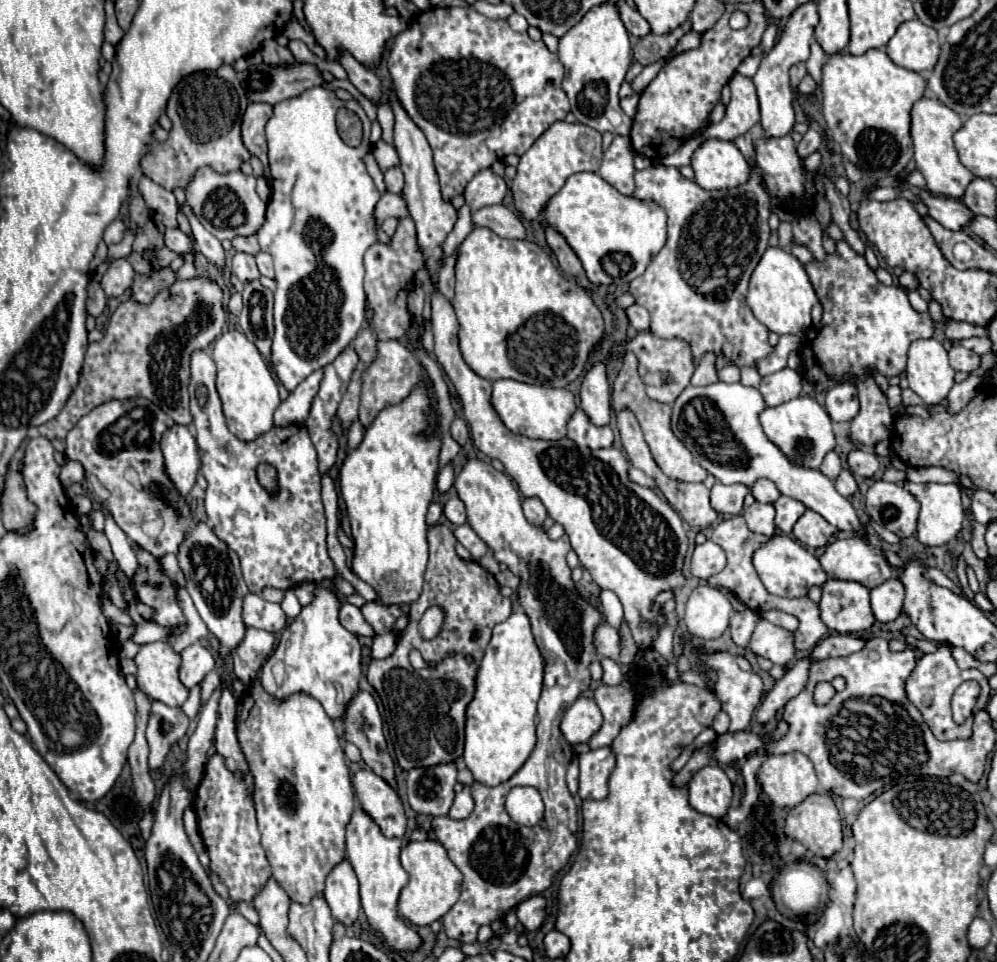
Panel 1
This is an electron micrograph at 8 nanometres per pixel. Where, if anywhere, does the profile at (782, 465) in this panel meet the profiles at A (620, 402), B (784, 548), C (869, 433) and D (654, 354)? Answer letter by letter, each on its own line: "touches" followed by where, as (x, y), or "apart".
A: touches (683, 443)
B: apart
C: apart
D: touches (679, 395)

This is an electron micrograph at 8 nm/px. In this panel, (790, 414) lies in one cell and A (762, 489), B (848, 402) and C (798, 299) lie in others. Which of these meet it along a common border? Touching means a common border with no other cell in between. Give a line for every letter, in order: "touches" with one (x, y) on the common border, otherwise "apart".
A: apart
B: touches (827, 414)
C: apart

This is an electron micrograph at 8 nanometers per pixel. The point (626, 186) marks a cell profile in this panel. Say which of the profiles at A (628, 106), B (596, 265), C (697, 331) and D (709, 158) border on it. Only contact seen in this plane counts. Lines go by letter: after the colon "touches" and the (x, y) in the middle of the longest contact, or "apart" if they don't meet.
A: apart
B: touches (613, 186)
C: touches (634, 182)
D: apart

